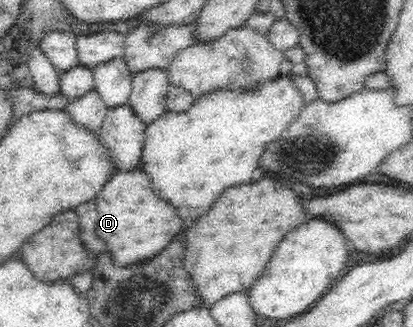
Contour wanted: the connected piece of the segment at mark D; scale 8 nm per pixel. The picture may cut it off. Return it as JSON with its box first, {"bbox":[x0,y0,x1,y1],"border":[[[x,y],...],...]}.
{"bbox":[74,169,185,268],"border":[[[140,169],[114,173],[93,200],[74,209],[79,227],[77,240],[88,260],[96,262],[106,252],[116,268],[129,268],[153,260],[177,238],[185,223],[168,202],[155,196],[150,178]]]}

